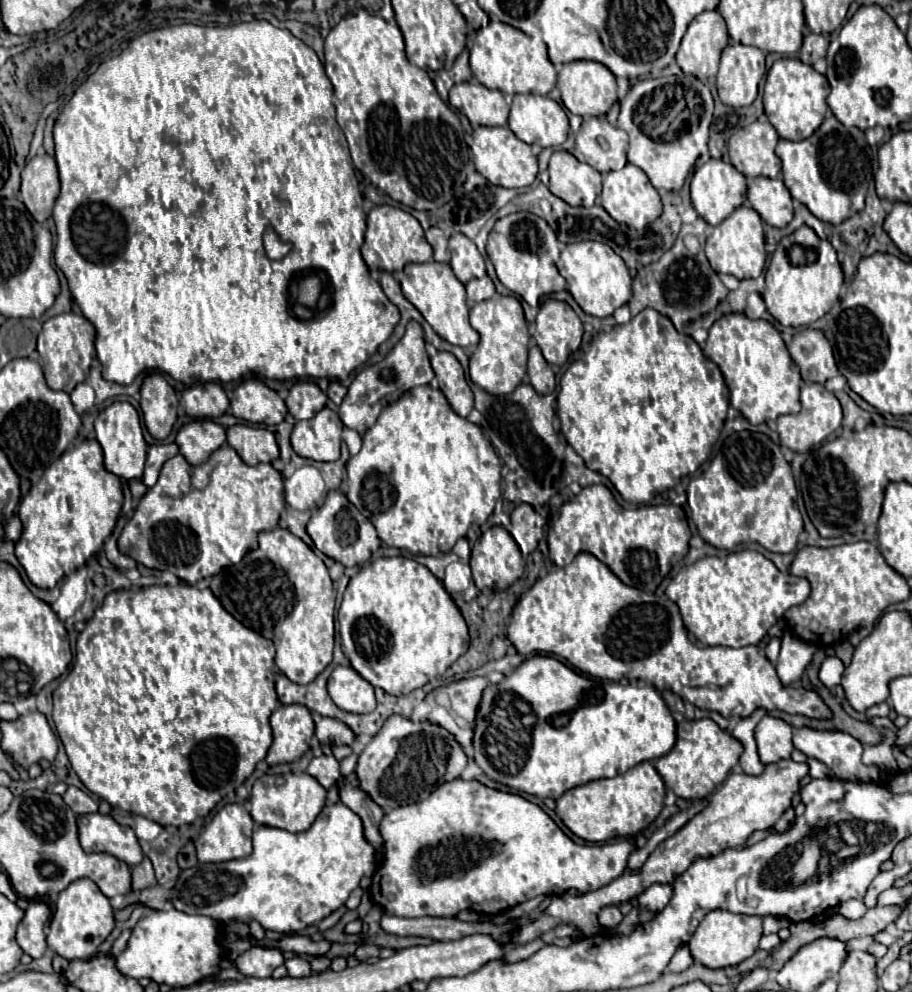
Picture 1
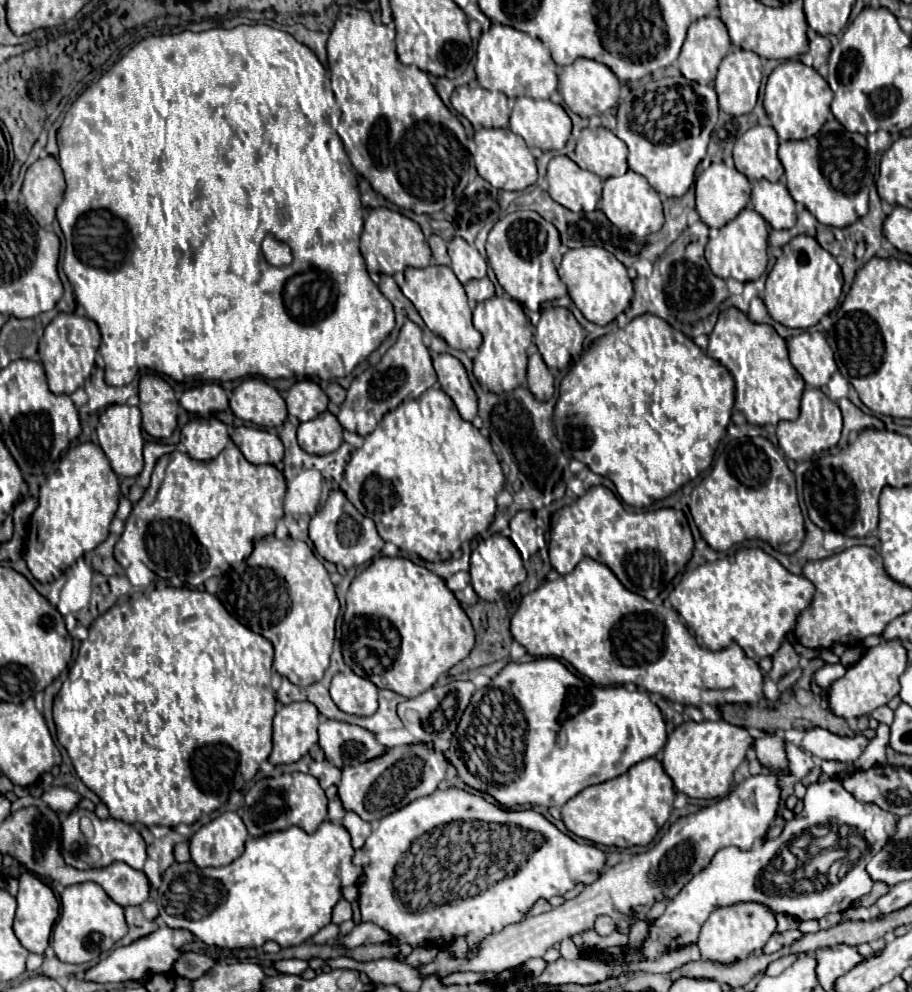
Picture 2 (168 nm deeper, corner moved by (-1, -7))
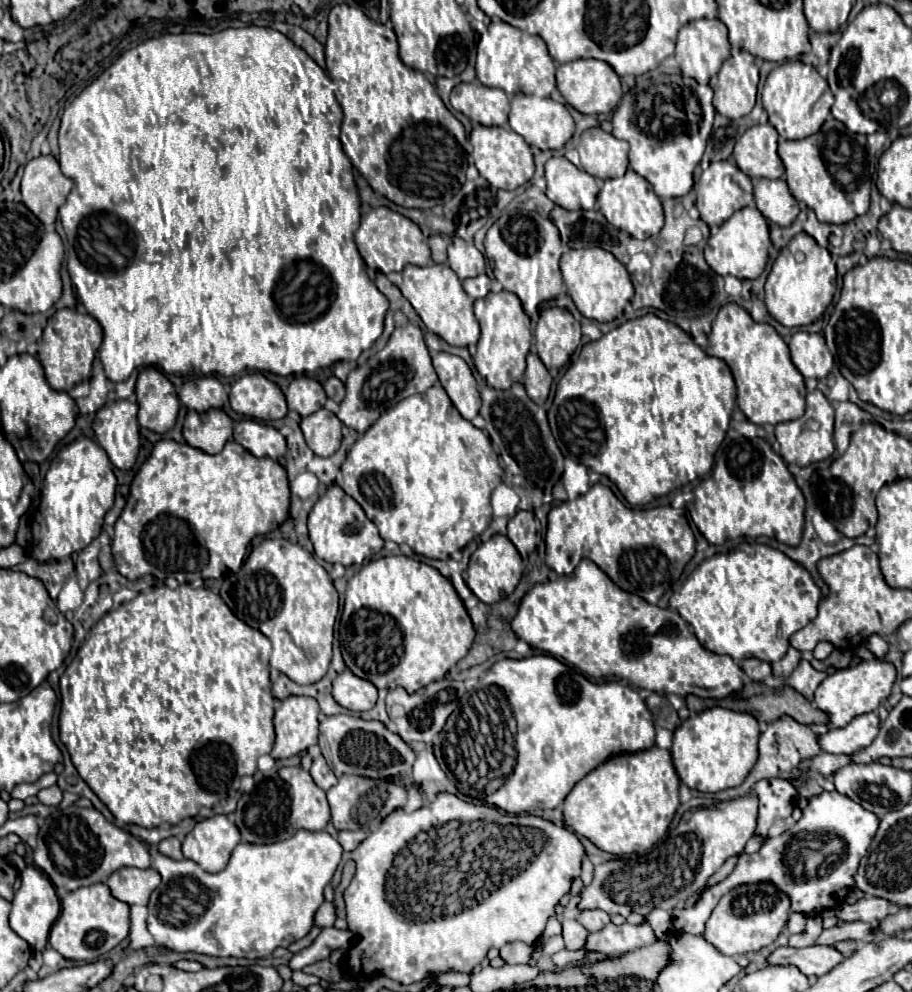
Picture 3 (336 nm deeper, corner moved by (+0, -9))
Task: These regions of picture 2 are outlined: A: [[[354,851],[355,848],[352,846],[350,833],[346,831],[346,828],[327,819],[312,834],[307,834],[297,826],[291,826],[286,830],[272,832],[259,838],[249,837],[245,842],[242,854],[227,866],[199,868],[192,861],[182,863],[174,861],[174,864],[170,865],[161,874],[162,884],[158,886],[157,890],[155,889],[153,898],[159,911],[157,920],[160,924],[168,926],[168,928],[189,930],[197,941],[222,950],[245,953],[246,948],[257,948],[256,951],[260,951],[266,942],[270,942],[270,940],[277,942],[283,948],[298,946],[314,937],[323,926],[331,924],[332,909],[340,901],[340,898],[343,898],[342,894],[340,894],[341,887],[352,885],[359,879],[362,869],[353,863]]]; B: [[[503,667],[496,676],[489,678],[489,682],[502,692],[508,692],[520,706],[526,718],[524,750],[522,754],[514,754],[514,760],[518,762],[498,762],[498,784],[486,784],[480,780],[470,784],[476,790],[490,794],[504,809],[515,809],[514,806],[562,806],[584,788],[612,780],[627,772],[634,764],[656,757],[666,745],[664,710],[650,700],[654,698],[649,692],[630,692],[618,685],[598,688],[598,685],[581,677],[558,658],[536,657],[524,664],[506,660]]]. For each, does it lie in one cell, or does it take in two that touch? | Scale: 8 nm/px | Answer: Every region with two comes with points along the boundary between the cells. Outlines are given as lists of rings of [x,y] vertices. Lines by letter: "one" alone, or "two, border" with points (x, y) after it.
A: one
B: one

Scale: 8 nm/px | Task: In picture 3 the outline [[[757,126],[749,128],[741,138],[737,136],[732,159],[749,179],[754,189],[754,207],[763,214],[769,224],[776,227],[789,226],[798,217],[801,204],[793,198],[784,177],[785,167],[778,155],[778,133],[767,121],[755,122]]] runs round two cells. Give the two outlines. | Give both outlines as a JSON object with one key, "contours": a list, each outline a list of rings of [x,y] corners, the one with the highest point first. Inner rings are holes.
{"contours":[[[[767,121],[755,122],[741,138],[737,136],[732,159],[749,179],[784,177],[785,167],[778,155],[778,133]]],[[[785,177],[776,180],[752,179],[754,207],[763,214],[769,224],[789,226],[798,217],[801,204],[793,198]]]]}

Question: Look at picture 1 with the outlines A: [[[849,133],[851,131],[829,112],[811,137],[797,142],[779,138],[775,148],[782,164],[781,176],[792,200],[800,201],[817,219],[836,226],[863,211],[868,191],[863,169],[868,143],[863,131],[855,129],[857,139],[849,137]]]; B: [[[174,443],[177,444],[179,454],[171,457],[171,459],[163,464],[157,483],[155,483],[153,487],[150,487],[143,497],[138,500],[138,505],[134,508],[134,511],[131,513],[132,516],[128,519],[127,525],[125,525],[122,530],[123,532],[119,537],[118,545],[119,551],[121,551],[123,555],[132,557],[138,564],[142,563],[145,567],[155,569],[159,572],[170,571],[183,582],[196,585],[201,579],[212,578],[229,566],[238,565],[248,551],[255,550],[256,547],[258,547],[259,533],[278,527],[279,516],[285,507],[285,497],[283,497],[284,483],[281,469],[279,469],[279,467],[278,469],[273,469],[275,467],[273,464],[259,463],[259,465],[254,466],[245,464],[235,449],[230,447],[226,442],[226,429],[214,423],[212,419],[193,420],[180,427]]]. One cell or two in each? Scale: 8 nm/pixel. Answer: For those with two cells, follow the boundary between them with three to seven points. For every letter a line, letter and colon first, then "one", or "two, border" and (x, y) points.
A: one
B: two, border (226, 442), (200, 464), (192, 465), (179, 454)

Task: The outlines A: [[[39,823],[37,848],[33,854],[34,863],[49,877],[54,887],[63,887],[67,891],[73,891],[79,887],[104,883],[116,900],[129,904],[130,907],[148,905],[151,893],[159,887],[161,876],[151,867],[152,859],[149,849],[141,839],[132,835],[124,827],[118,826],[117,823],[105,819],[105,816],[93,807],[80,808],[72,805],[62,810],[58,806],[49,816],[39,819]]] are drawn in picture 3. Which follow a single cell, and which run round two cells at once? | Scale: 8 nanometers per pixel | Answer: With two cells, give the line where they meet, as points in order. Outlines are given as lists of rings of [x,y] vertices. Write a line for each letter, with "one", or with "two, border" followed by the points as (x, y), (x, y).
A: two, border (150, 867), (124, 866), (115, 869), (104, 880), (104, 883)

